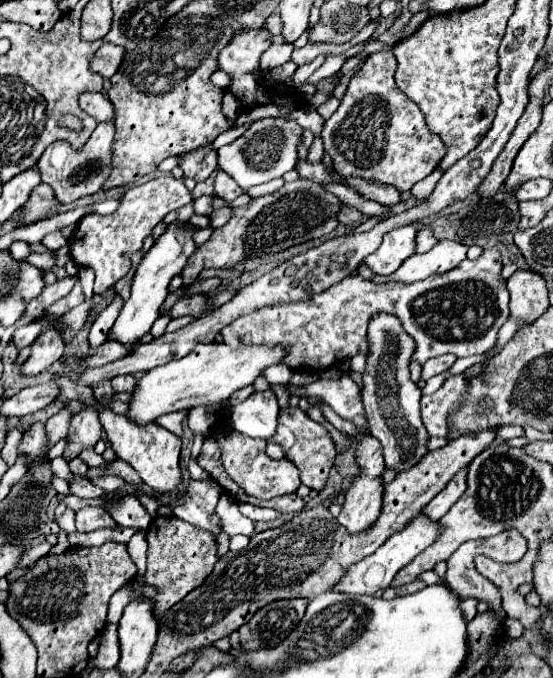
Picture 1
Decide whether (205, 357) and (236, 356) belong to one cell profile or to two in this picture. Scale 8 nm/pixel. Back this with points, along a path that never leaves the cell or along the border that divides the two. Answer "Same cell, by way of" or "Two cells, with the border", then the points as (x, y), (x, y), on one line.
Same cell, by way of (220, 362)

